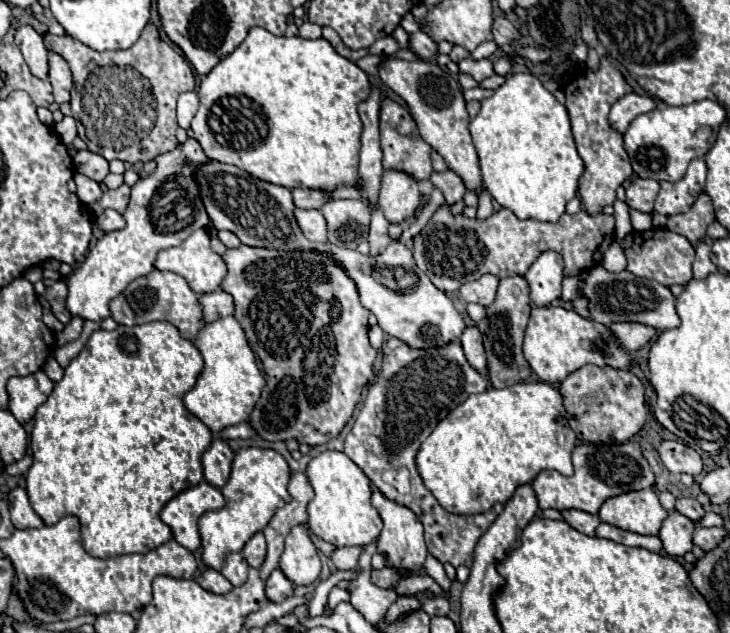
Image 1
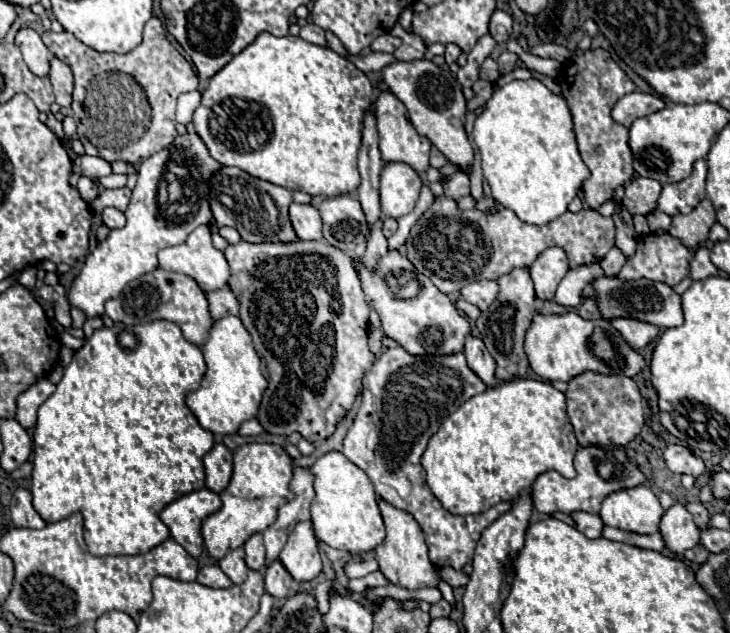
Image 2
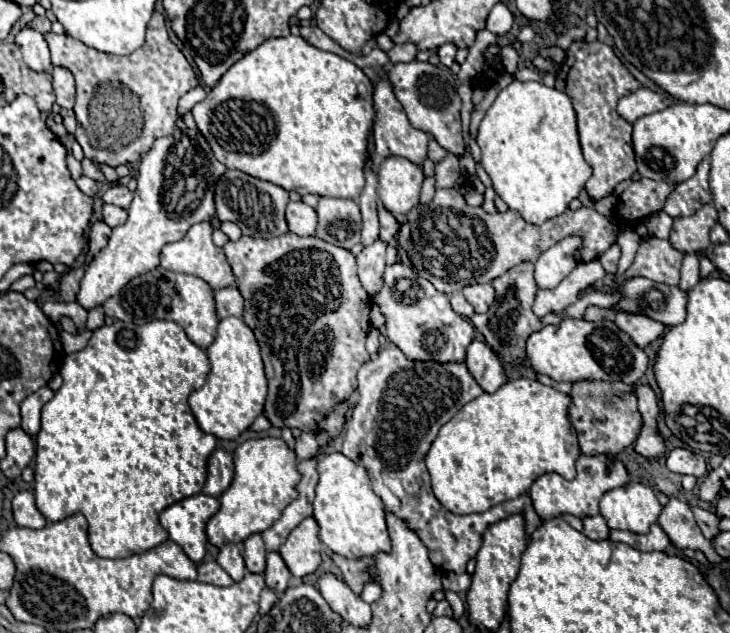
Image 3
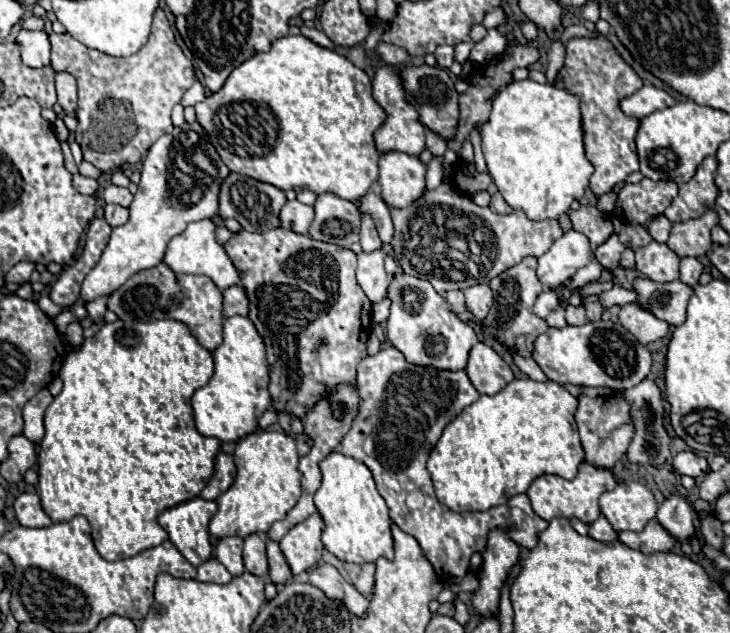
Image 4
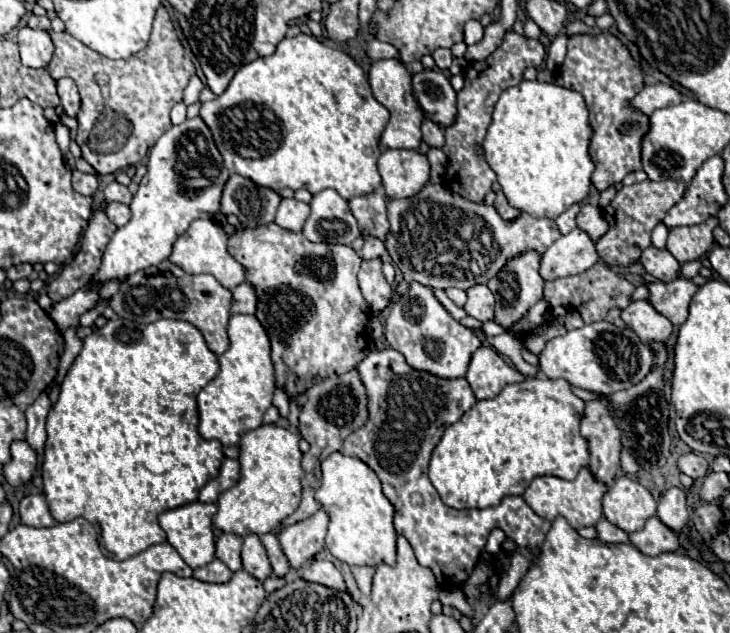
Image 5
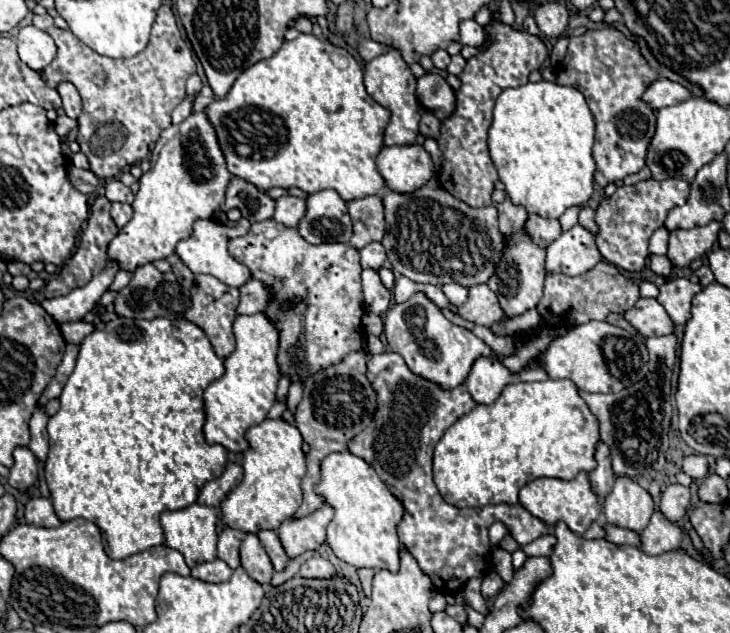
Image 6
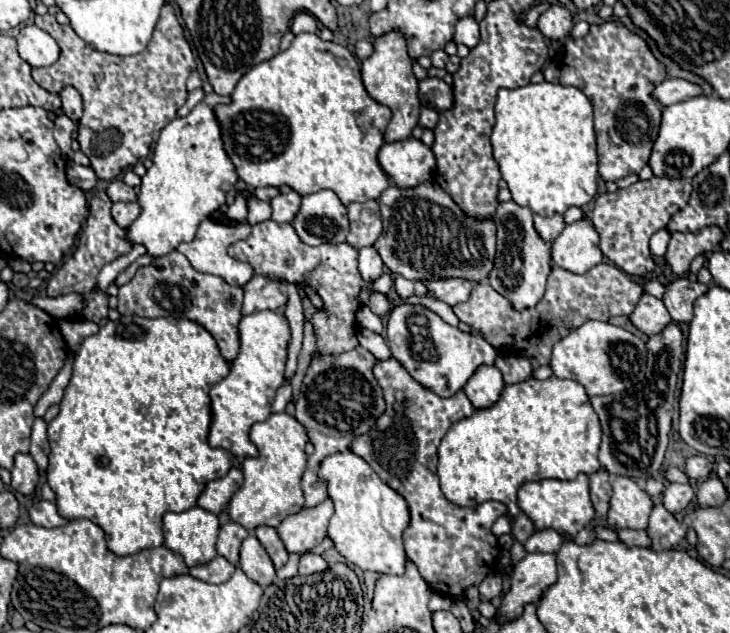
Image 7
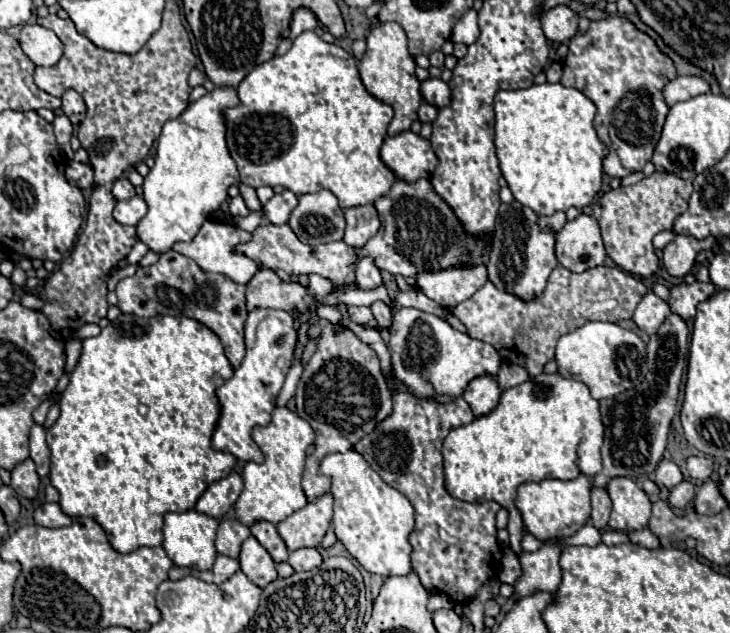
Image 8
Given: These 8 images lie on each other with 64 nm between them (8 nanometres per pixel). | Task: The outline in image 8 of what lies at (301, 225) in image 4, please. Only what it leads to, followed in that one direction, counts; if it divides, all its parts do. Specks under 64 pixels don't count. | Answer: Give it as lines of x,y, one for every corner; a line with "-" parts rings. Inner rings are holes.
284,190
282,194
274,194
266,204
262,204
264,218
272,224
286,224
290,218
290,212
298,204
298,198
294,192

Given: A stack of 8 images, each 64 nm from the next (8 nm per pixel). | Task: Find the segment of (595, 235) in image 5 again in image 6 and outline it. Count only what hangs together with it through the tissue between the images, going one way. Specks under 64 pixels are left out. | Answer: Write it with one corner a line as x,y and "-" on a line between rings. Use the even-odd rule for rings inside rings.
582,208
582,210
580,210
580,224
582,224
586,230
590,230
592,234
596,234
598,226
596,226
596,222
594,222
594,210
592,210
592,208

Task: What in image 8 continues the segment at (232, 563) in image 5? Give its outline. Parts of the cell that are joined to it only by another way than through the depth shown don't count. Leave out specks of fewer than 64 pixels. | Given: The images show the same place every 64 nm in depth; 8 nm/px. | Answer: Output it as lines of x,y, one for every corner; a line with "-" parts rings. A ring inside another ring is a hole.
220,520
216,534
216,550
224,556
238,558
242,542
250,536
250,528
240,520

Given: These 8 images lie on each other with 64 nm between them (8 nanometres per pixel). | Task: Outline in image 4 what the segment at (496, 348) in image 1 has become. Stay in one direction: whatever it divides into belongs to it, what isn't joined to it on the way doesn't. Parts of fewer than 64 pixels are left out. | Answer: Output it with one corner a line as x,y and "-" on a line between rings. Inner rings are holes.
524,258
516,266
504,270
498,278
502,282
490,282
490,288
494,292
494,304
492,304
490,314
484,318
488,334
496,342
516,348
516,352
520,356
530,358
534,340
548,330
548,326
544,326
544,322
538,316
534,316
534,312
532,312
532,306
534,306
538,294
544,290
542,282
536,278
536,258

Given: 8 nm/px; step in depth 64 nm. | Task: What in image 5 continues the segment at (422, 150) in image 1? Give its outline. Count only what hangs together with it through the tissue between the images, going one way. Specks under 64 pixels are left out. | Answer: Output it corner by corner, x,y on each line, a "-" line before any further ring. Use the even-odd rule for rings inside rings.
388,58
388,60
376,60
370,70
368,70
368,84
372,88
374,98
390,110
390,122
386,124
380,144
384,148
418,148
422,134
420,134
420,122
424,118
424,112
420,110
418,102
412,96
412,74
408,68
398,60
398,58

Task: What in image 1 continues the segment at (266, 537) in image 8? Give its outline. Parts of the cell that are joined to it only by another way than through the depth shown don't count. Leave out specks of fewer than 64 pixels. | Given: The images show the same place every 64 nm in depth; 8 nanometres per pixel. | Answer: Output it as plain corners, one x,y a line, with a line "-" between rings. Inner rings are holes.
280,568
272,570
272,574
266,580
266,596
272,602
284,602
294,594
294,584
284,576

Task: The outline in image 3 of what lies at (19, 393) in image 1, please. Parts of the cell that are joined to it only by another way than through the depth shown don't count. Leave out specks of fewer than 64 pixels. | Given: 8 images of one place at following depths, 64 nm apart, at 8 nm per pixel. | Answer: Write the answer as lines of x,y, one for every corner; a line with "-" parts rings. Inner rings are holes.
44,386
40,388
38,392
30,394
22,404
20,404
20,410
22,410
22,430
28,434
28,436
36,436
40,432
40,412
44,408
44,404
48,400
54,398
54,392

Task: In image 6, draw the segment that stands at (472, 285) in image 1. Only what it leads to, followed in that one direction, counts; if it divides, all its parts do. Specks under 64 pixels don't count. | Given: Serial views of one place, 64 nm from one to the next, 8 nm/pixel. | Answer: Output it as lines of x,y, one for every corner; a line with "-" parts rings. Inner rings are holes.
476,284
470,288
470,298
466,304
458,308
458,314
464,320
470,320
474,324
492,328
498,322
508,322
510,318
500,310
500,302
496,294
486,284

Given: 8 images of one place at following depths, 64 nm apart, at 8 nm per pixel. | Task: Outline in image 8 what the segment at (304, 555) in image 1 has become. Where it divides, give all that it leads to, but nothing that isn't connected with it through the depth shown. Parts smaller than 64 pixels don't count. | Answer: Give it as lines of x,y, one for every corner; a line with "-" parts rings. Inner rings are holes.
324,494
306,504
306,508
294,512
278,524
278,534
286,542
288,550
302,546
320,546
330,520
332,520
332,494

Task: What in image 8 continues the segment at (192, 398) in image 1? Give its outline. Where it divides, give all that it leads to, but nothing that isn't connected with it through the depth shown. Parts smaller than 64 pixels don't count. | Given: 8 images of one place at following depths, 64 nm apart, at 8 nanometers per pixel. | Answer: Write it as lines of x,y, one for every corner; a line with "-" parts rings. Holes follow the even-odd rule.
256,308
248,314
246,326
246,356
234,376
216,390
220,400
220,420
212,436
212,448
220,452
230,452
244,462
264,462
264,454
252,440
252,430
256,426
266,426
276,408
276,398
282,390
284,378
292,364
292,354
296,348
296,326
294,316
284,310
264,310

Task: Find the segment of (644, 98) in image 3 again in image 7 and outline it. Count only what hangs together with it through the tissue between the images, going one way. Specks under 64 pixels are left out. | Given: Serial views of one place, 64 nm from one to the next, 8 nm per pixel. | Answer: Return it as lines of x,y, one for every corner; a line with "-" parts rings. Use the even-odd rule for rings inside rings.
666,78
654,88
654,98
662,106
672,106
676,102
682,102
700,94
702,94
702,88
698,84
682,80
682,78

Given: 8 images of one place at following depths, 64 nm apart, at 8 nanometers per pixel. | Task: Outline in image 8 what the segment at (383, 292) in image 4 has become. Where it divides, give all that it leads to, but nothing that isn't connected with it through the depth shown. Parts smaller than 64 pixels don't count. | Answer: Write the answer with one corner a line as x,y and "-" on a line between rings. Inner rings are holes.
374,302
370,306
370,310
372,310
374,318
378,320
380,328
392,328
392,312
390,312
390,308
384,302

